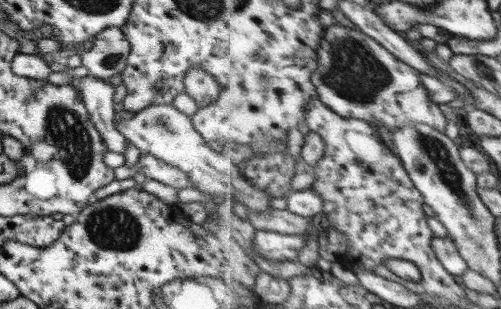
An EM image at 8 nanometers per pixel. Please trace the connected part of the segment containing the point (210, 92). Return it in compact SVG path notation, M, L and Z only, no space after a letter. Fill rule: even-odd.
M193 67L184 78L185 92L194 98L198 107L213 104L220 95L220 86L206 70Z

